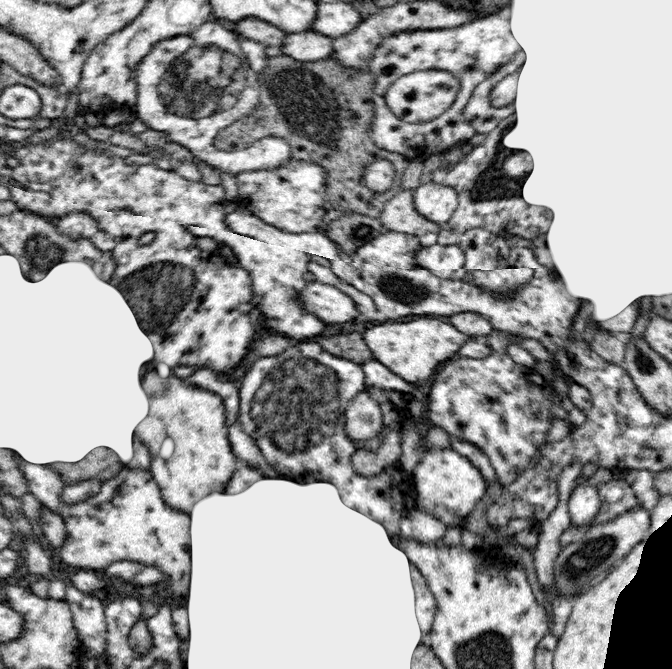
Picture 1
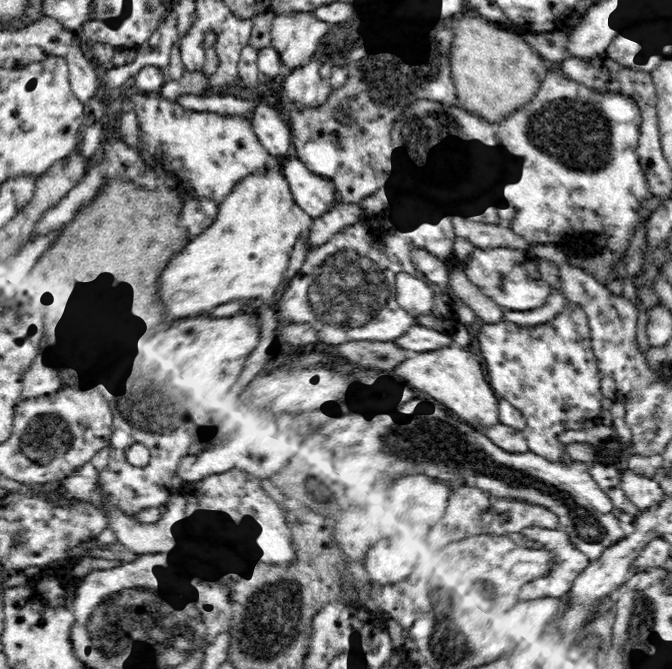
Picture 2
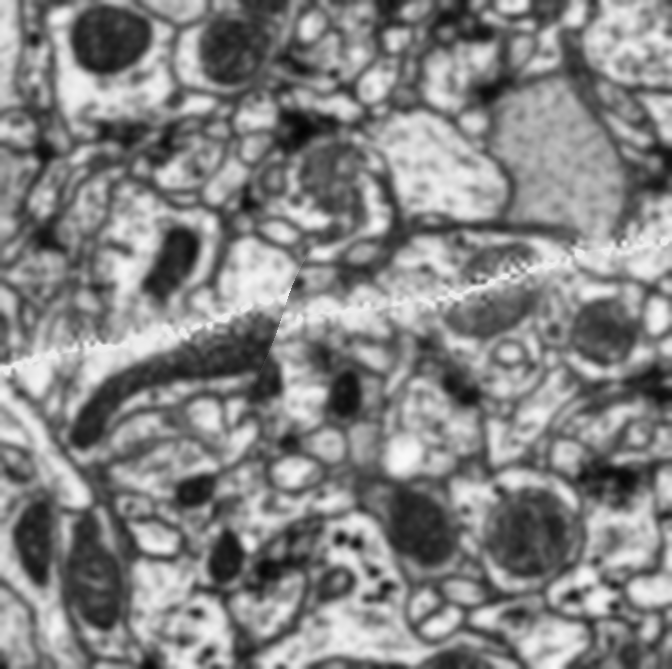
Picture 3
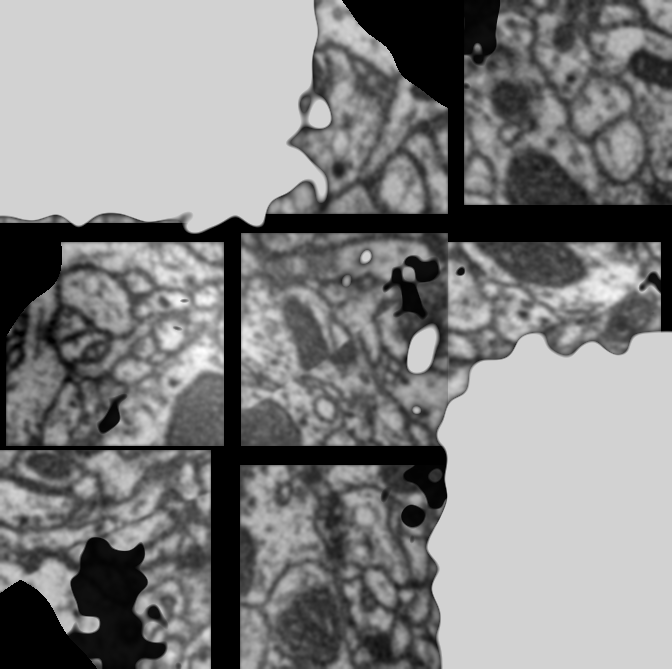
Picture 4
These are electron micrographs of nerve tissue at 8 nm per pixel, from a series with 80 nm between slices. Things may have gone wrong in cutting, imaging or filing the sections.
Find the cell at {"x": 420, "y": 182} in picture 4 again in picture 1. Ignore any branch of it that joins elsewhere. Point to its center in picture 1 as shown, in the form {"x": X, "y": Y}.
{"x": 334, "y": 19}

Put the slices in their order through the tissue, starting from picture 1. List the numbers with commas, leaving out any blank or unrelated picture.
1, 2, 3, 4

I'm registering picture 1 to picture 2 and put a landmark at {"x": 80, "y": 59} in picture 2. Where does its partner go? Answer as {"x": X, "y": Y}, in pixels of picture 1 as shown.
{"x": 1, "y": 575}

